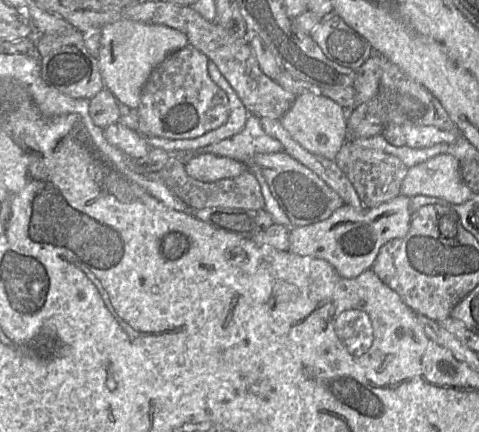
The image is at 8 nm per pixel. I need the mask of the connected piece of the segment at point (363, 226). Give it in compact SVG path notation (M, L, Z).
M398 195L374 208L356 210L343 204L326 220L301 227L291 227L289 243L292 253L328 261L342 278L355 278L371 269L381 247L390 240L404 237L410 227L410 198Z

